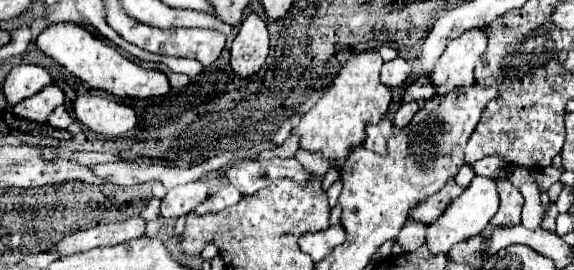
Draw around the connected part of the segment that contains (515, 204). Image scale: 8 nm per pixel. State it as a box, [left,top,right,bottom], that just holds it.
[490,179,524,227]

